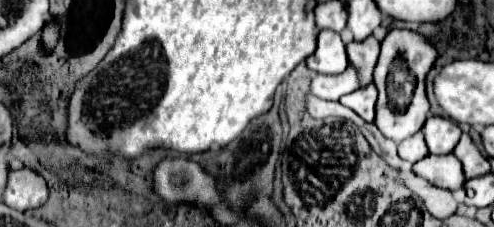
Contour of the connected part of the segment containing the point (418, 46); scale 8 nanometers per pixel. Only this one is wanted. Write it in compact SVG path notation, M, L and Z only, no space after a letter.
M393 28L381 42L381 54L373 72L373 84L379 90L375 124L387 138L401 142L423 128L431 108L427 100L425 80L437 56L439 56L437 48L429 44L429 40L423 34L413 30Z

